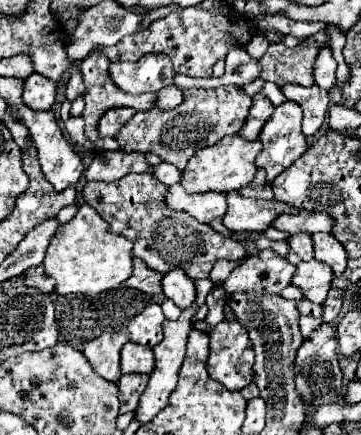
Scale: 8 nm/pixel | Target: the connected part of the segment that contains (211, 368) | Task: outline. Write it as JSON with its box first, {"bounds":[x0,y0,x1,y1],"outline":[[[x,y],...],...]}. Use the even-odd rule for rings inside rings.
{"bounds":[208,320,254,390],"outline":[[[222,320],[210,330],[208,372],[214,380],[228,390],[242,390],[254,380],[252,364],[254,352],[242,324]]]}

